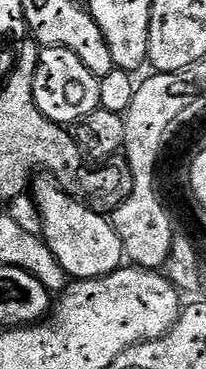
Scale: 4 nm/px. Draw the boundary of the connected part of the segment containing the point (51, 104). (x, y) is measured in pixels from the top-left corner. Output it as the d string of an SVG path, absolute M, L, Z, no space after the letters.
M48 45L40 48L39 62L37 63L36 78L33 81L33 99L42 113L50 121L56 121L57 124L64 127L70 127L76 121L80 121L85 115L89 115L93 110L100 108L103 93L99 90L101 85L100 78L93 75L93 71L89 71L89 67L85 67L85 63L81 63L81 59L77 59L77 55L73 55L73 51L69 51L65 47L53 47Z

